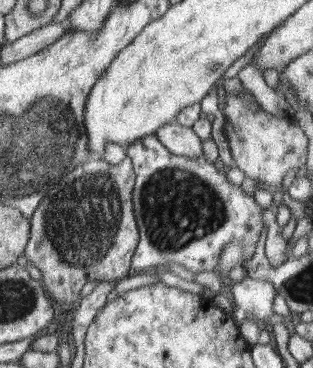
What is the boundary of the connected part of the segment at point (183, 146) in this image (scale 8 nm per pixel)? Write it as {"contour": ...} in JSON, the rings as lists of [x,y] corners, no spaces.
{"contour":[[[175,120],[161,126],[154,134],[172,154],[188,158],[203,155],[202,139],[197,137],[192,128]]]}

